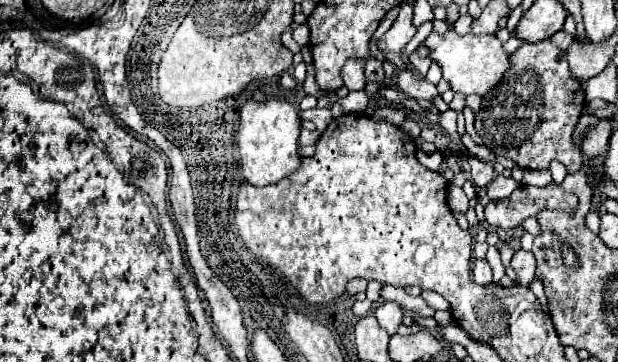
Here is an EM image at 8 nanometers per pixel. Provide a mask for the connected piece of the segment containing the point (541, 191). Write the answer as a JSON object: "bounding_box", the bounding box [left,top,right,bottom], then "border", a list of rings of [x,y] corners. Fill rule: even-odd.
{"bounding_box":[486,184,578,230],"border":[[[550,184],[544,188],[538,186],[520,186],[508,198],[498,202],[490,202],[486,206],[486,222],[492,228],[512,230],[522,226],[529,217],[536,216],[540,210],[566,210],[572,212],[578,204],[578,198],[566,192],[558,184]]]}

